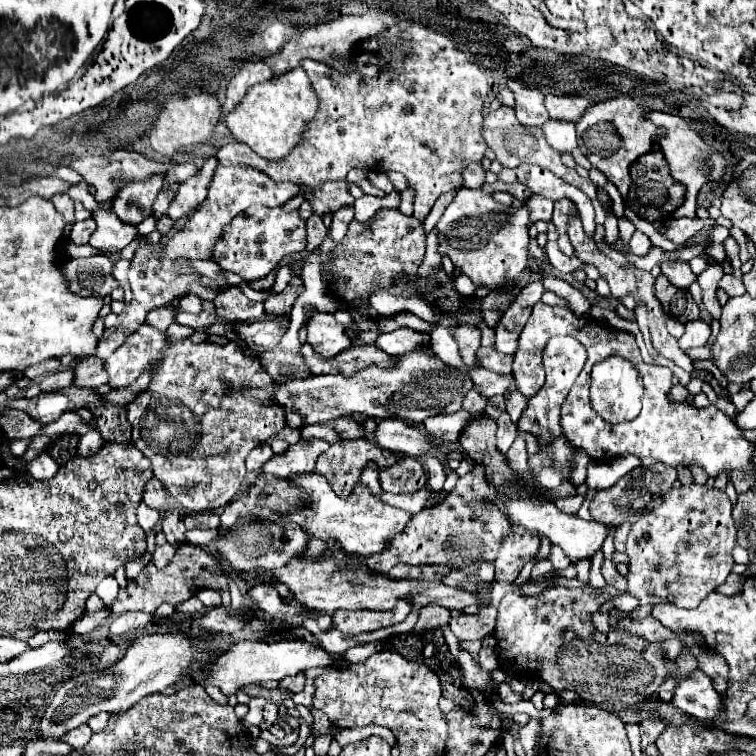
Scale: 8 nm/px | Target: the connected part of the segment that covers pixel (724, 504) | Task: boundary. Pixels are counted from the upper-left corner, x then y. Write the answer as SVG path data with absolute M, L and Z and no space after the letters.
M686 485L680 489L670 489L662 495L662 503L650 513L642 515L632 523L630 535L626 539L628 563L628 593L640 599L640 605L674 603L684 609L694 609L706 595L720 587L732 573L734 559L732 549L736 541L736 525L732 519L732 503L724 491L710 485Z

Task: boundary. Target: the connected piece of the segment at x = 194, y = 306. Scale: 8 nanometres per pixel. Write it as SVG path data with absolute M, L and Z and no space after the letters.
M184 295L184 297L180 299L178 305L172 305L172 311L174 311L174 313L178 313L178 311L200 313L200 305L202 305L200 297L196 297L196 295Z

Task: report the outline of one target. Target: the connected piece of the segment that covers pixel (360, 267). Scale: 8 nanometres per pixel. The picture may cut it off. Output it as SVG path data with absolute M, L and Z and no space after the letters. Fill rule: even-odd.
M380 209L372 215L372 219L364 223L352 219L346 237L340 243L336 243L330 235L326 235L324 241L318 245L318 249L320 249L320 269L326 271L330 267L328 271L330 293L334 295L334 299L356 299L360 305L370 307L372 291L384 289L396 297L420 297L440 313L476 313L480 317L478 329L482 333L482 343L476 351L478 365L502 375L512 375L512 357L494 349L494 329L490 329L484 323L482 309L474 305L474 299L462 297L456 291L454 281L446 275L442 267L434 269L430 277L418 275L418 267L424 259L424 249L426 249L426 233L422 223L418 223L414 217L402 215L398 209ZM330 253L334 253L332 261L328 259ZM398 279L404 281L402 289L396 287Z

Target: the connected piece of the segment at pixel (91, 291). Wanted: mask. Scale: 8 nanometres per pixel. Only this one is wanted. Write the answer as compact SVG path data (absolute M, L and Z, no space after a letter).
M108 257L70 259L64 265L64 275L70 283L70 289L76 291L76 295L106 297L118 287L118 283L110 277L112 267L114 265Z

